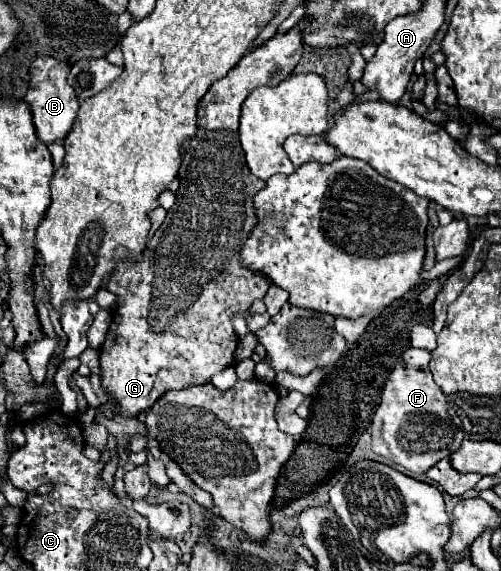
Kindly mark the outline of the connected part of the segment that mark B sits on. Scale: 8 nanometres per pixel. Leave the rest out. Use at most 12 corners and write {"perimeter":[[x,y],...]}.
{"perimeter":[[39,57],[23,101],[45,145],[65,139],[79,111],[69,65]]}

